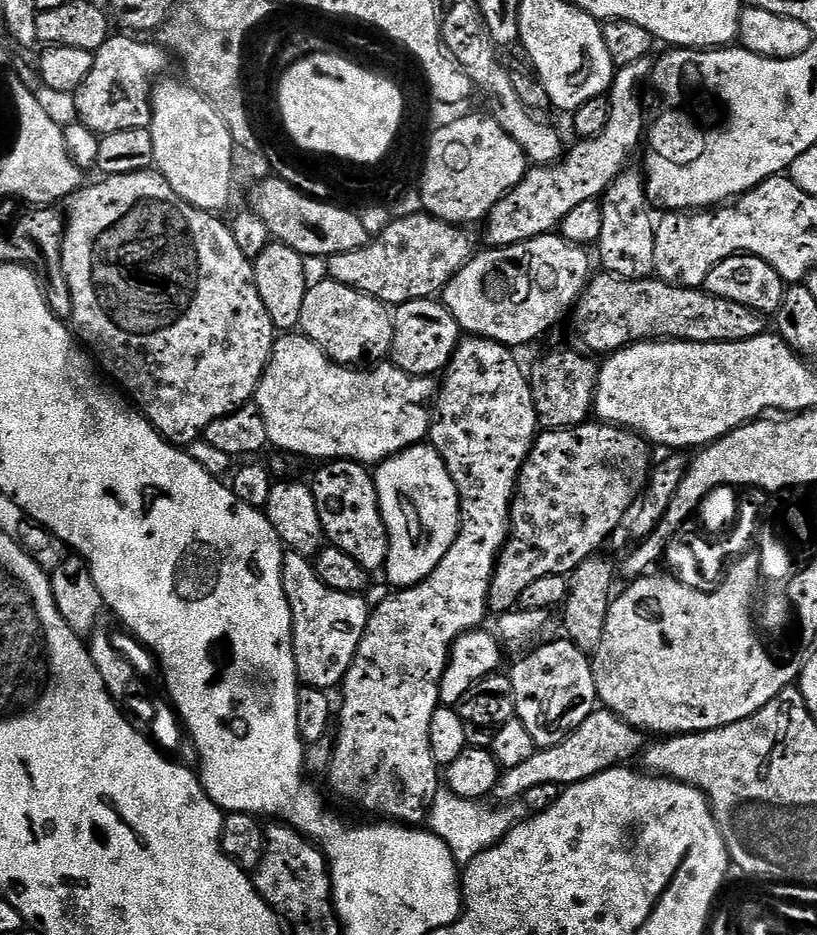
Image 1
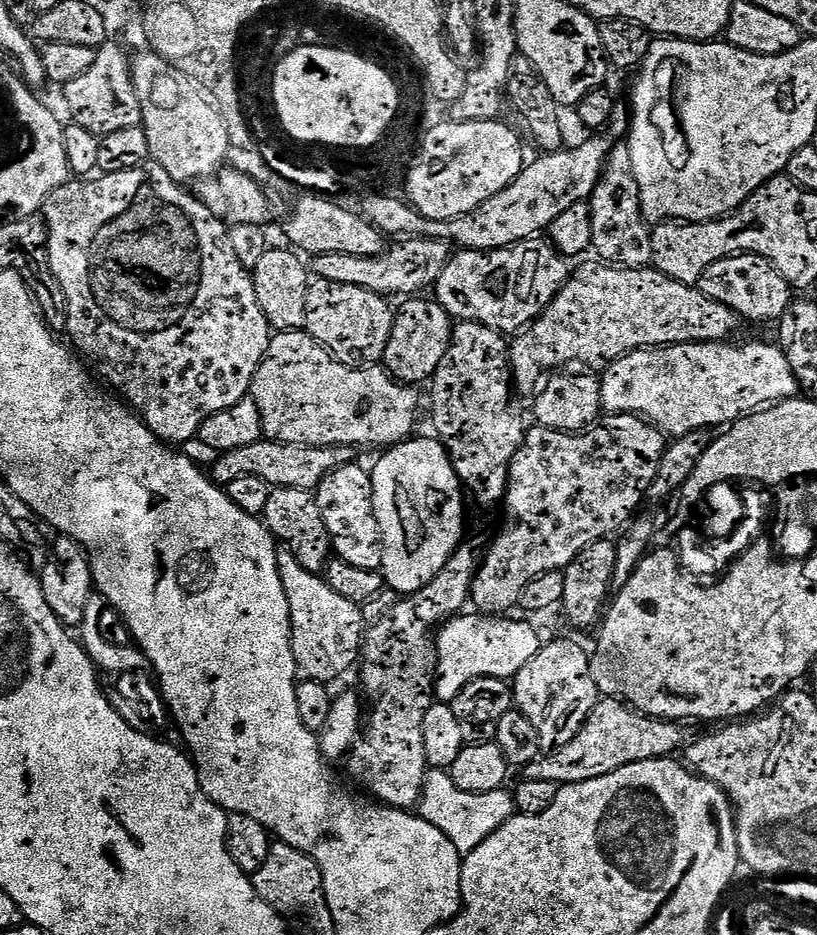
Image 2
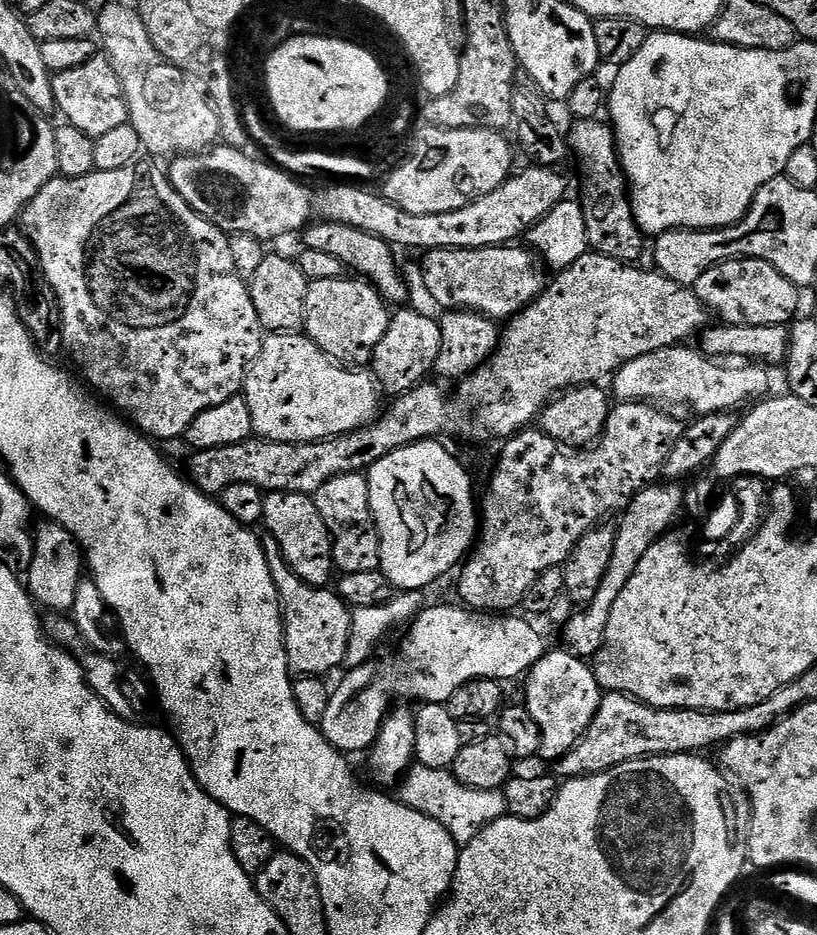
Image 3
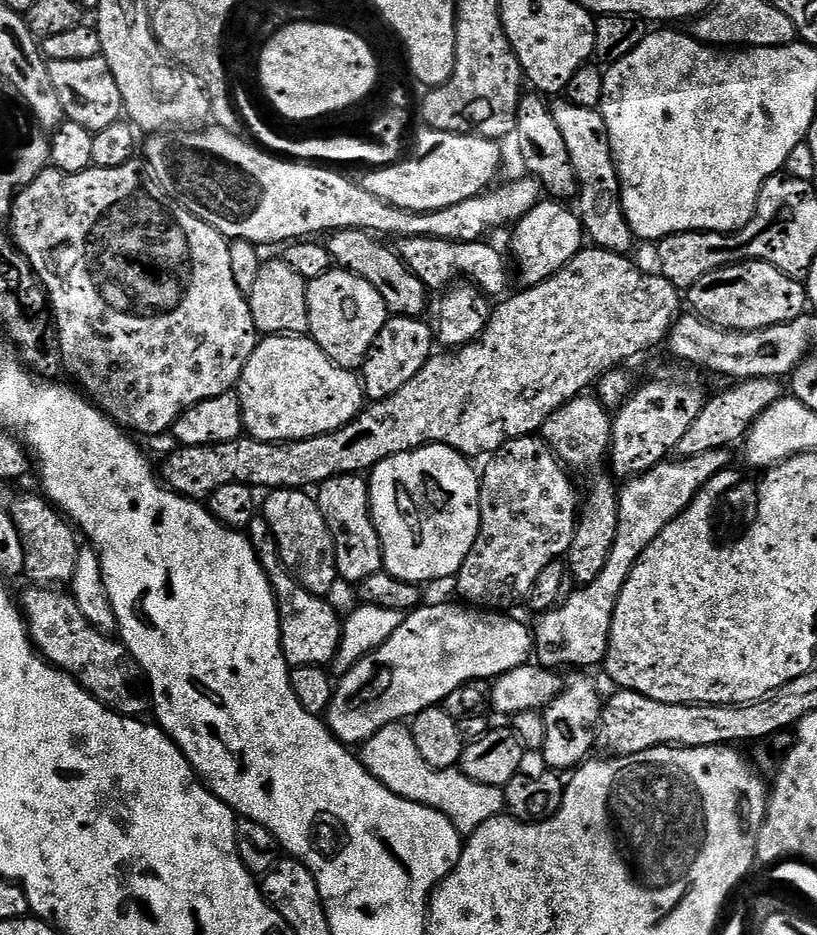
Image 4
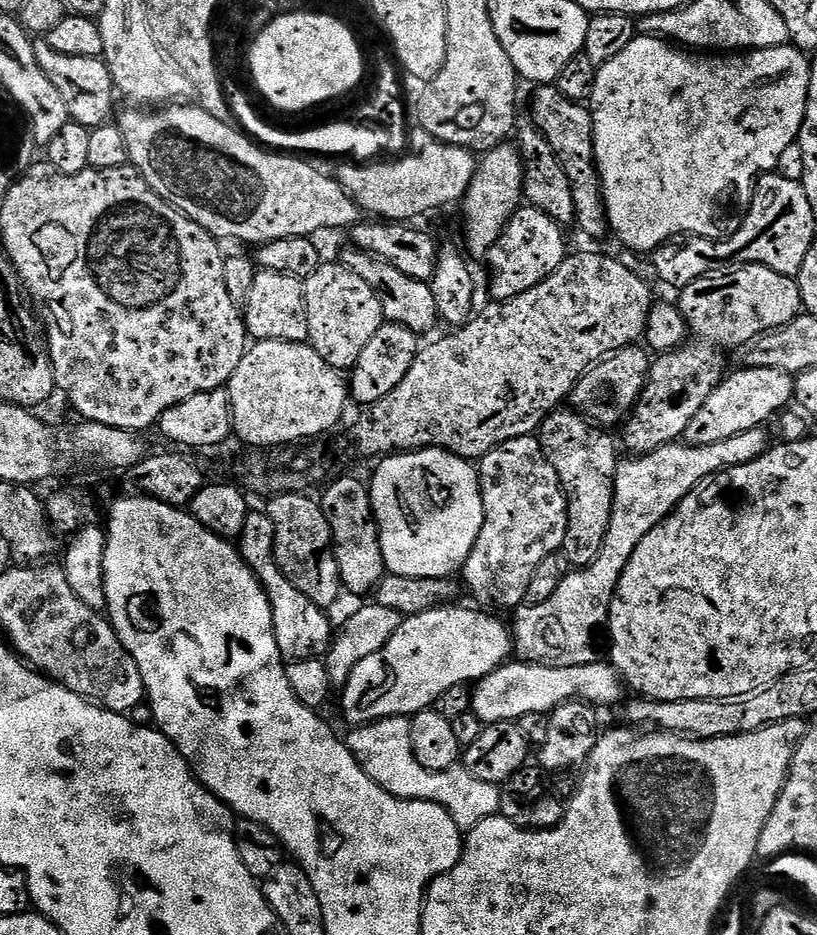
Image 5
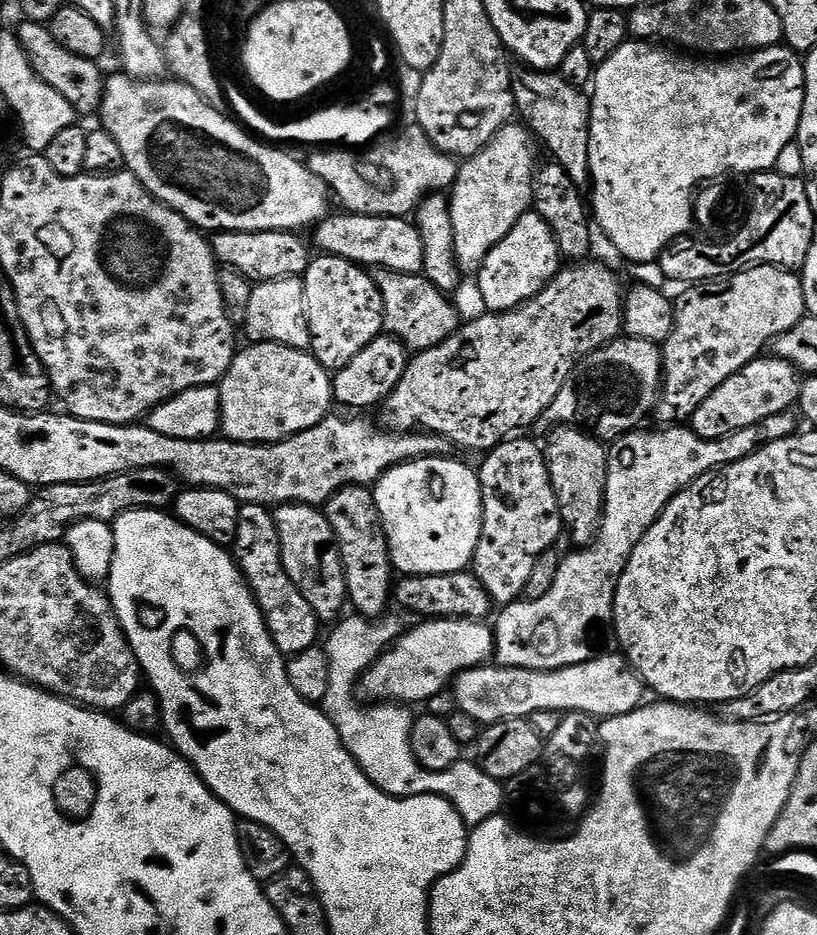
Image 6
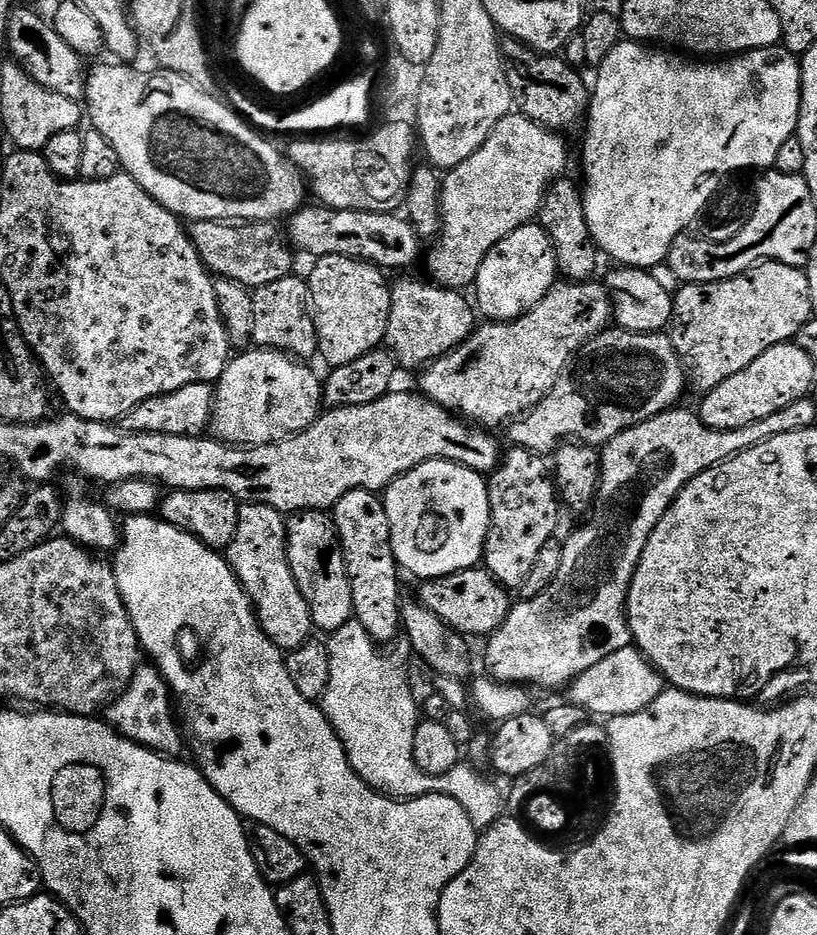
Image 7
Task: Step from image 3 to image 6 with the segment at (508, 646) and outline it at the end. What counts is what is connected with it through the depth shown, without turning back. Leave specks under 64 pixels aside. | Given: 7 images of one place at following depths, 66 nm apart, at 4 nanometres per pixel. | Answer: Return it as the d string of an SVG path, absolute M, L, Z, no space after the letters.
M437 617L420 622L412 627L389 647L383 656L375 661L364 673L361 687L374 702L395 702L403 704L427 703L430 697L445 691L456 675L470 668L479 667L489 661L495 653L495 633L485 621L457 619L456 617Z

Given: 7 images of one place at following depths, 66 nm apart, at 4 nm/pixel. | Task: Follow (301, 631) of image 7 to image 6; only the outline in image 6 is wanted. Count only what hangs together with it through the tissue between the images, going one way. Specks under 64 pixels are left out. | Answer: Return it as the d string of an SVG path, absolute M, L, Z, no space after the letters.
M246 504L241 507L234 559L240 565L248 587L252 589L252 595L256 597L256 605L264 612L264 621L268 624L272 641L278 646L278 650L289 657L313 647L317 643L316 635L322 628L321 621L316 619L310 602L302 598L294 582L286 574L280 560L278 530L272 521L272 512L265 505Z

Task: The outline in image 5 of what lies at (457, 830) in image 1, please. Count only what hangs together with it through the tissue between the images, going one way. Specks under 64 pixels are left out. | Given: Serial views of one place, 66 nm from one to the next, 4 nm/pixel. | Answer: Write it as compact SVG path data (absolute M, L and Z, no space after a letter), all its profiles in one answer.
M406 716L386 717L364 727L353 727L346 743L356 755L362 770L376 783L399 800L425 800L442 805L461 830L471 830L486 818L500 811L501 789L476 778L465 766L431 772L414 758L414 742L410 742L411 719Z

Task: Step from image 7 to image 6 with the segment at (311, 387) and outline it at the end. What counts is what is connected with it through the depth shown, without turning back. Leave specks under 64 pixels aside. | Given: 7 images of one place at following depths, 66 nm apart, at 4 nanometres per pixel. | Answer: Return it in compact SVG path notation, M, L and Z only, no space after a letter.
M249 343L248 348L244 348L235 353L232 357L230 370L225 374L224 379L220 381L218 387L220 390L220 432L227 439L237 440L239 444L279 444L282 440L299 437L306 430L318 426L323 420L327 420L334 408L334 380L330 375L329 369L323 368L316 361L316 357L311 351L302 348L291 348L281 344L253 344Z

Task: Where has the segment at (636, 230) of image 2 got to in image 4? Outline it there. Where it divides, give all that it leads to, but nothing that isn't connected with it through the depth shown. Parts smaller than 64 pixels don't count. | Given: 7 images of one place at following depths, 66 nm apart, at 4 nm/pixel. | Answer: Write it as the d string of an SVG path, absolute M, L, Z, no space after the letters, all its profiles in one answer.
M564 98L557 100L560 101L551 105L552 117L554 122L558 122L558 130L566 141L566 150L570 150L570 162L576 171L580 200L578 215L585 237L595 247L604 248L607 252L631 253L632 244L637 243L637 238L626 222L620 197L620 175L612 160L610 134L606 130L604 116L597 109L570 104Z

